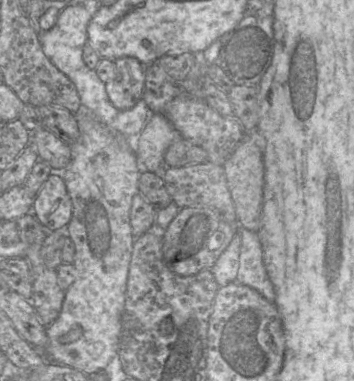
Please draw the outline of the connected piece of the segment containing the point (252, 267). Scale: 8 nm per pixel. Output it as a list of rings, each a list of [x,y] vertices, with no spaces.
[[[239,228],[239,233],[241,251],[236,281],[257,290],[269,302],[275,303],[276,293],[264,265],[258,233],[244,228]]]

